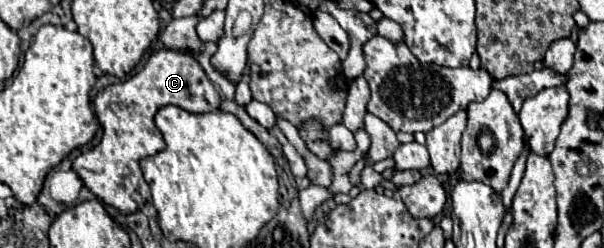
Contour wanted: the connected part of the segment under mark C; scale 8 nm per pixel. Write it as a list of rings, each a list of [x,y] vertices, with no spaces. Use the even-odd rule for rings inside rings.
[[[171,49],[155,51],[145,67],[123,83],[115,83],[97,93],[93,101],[95,115],[103,127],[103,137],[97,147],[81,153],[73,161],[73,171],[83,181],[83,185],[99,197],[103,203],[115,207],[119,213],[135,213],[139,203],[133,199],[139,193],[141,201],[151,199],[149,185],[143,179],[139,161],[143,157],[159,153],[165,143],[161,141],[161,131],[155,127],[155,113],[165,105],[175,105],[191,113],[207,113],[219,109],[221,95],[209,81],[197,59],[189,53],[177,53]]]

